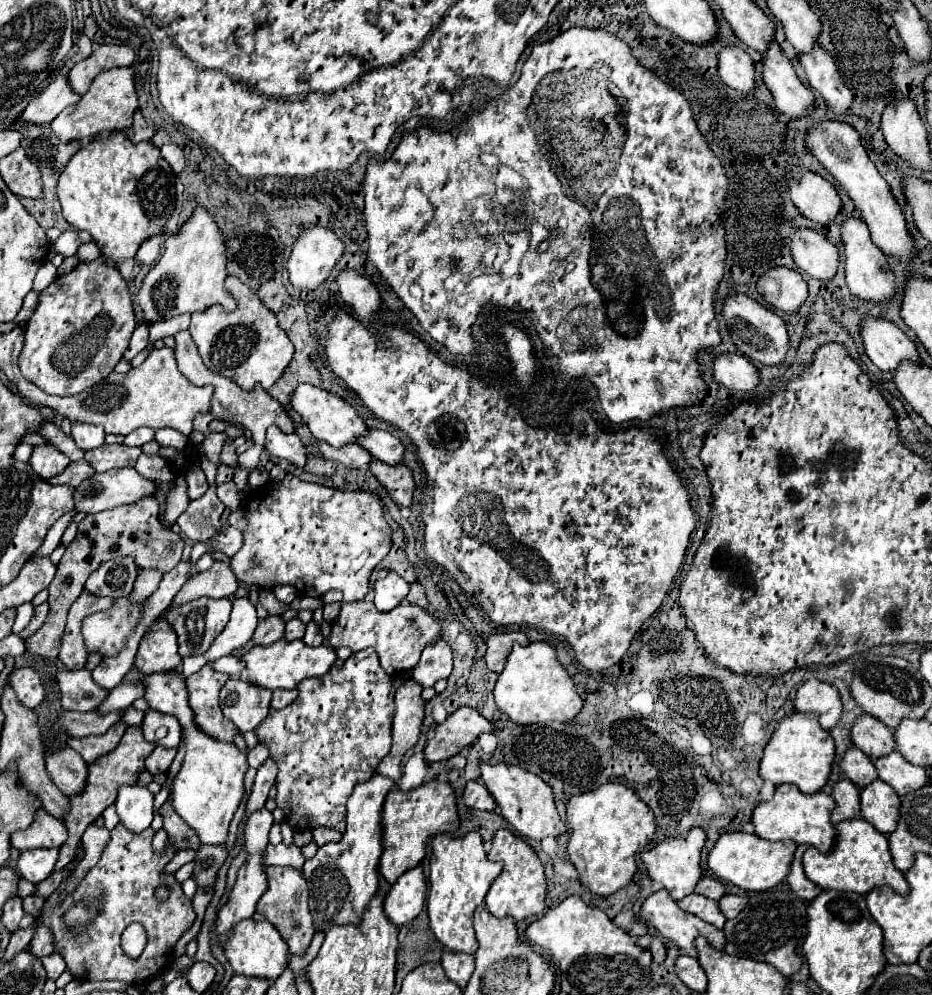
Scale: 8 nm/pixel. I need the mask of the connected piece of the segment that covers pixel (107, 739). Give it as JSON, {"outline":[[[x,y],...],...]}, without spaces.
{"outline":[[[119,721],[119,723],[115,723],[115,727],[111,727],[111,731],[103,733],[103,735],[89,735],[89,737],[83,737],[83,739],[69,737],[67,745],[73,747],[87,763],[91,763],[97,757],[113,751],[117,747],[117,743],[121,741],[125,729],[127,729],[127,725]]]}

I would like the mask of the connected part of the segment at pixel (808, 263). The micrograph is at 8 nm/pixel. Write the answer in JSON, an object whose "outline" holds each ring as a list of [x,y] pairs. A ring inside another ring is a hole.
{"outline":[[[797,227],[789,247],[801,273],[817,279],[831,279],[835,275],[839,267],[839,253],[837,247],[821,233],[807,227]]]}

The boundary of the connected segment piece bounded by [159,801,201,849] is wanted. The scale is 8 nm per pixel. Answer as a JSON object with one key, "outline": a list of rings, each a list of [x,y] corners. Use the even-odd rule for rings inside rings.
{"outline":[[[171,801],[163,803],[159,815],[163,817],[163,829],[167,831],[169,841],[175,849],[199,849],[199,837],[191,831],[191,827],[187,827],[187,823],[183,823],[183,819],[179,819],[179,815],[171,807]]]}

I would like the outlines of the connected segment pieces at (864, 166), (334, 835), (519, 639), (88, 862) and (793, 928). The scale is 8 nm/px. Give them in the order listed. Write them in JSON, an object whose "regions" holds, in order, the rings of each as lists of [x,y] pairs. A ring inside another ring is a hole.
{"regions":[[[[825,121],[825,125],[817,125],[805,131],[805,147],[807,151],[835,177],[835,181],[847,191],[853,199],[855,207],[861,211],[861,219],[867,223],[873,243],[885,255],[897,255],[901,259],[909,259],[915,253],[913,239],[905,227],[905,217],[893,199],[889,185],[879,175],[877,167],[867,157],[867,151],[861,143],[861,135],[853,129],[853,125],[845,121]]],[[[315,827],[315,831],[311,831],[311,833],[313,833],[313,841],[319,847],[329,843],[329,841],[339,841],[341,839],[341,833],[339,831],[331,831],[329,827]]],[[[521,631],[515,633],[501,633],[501,635],[491,635],[487,639],[487,653],[485,653],[485,663],[491,671],[501,673],[505,667],[505,657],[509,655],[513,643],[527,645],[527,637]]],[[[89,825],[83,833],[83,847],[85,847],[85,857],[83,861],[77,865],[77,869],[73,871],[71,879],[67,881],[67,891],[73,891],[77,887],[77,883],[83,879],[83,875],[97,865],[97,861],[101,859],[105,847],[111,841],[111,831],[107,827],[97,827],[97,825]]],[[[779,885],[775,889],[777,891],[763,891],[763,893],[751,895],[749,903],[747,903],[747,897],[739,897],[739,895],[725,895],[719,899],[719,909],[723,911],[725,919],[731,919],[723,927],[725,939],[727,939],[725,953],[737,955],[737,957],[751,957],[755,961],[765,961],[773,965],[781,975],[791,977],[801,967],[797,945],[799,945],[799,939],[803,937],[803,931],[807,929],[805,901],[799,899],[785,885]]]]}

